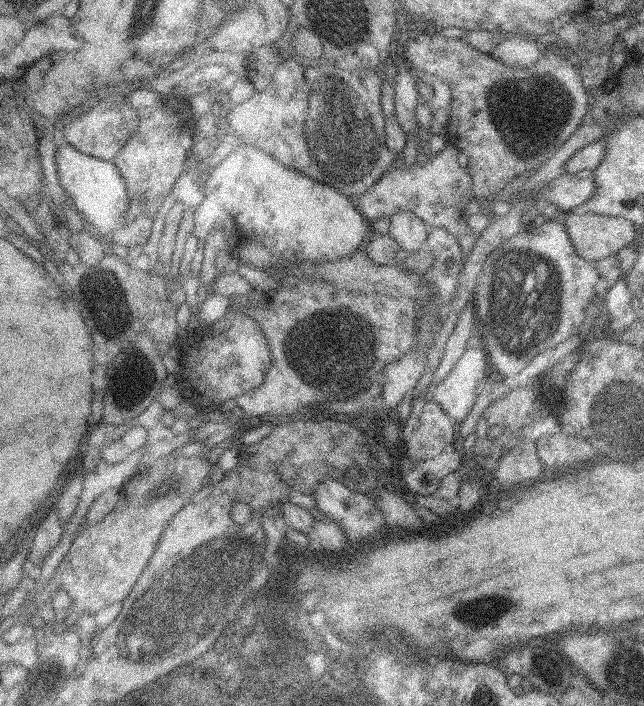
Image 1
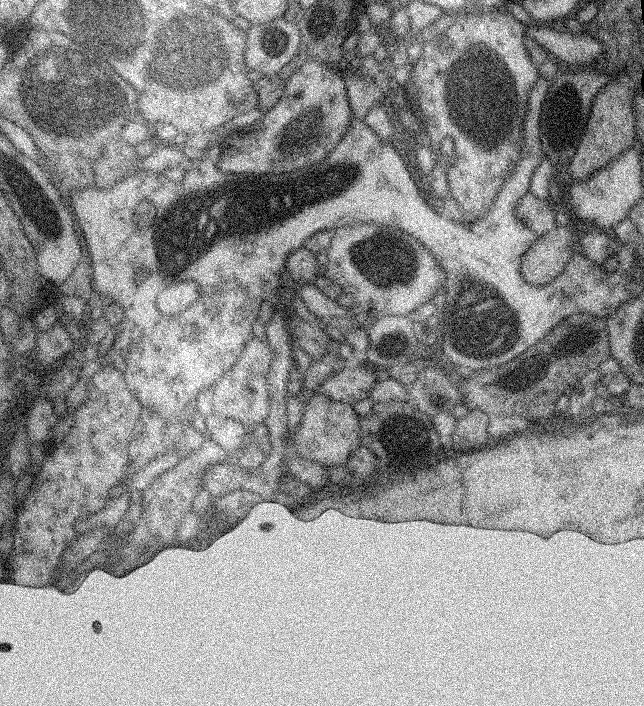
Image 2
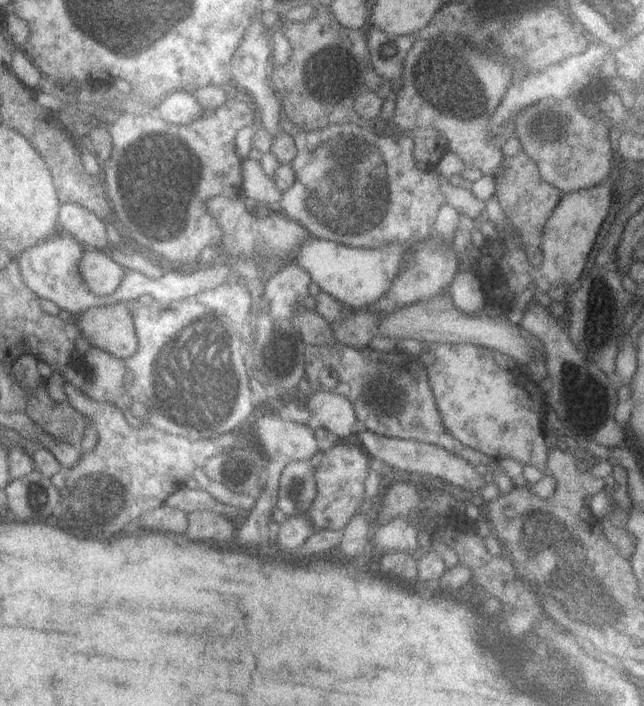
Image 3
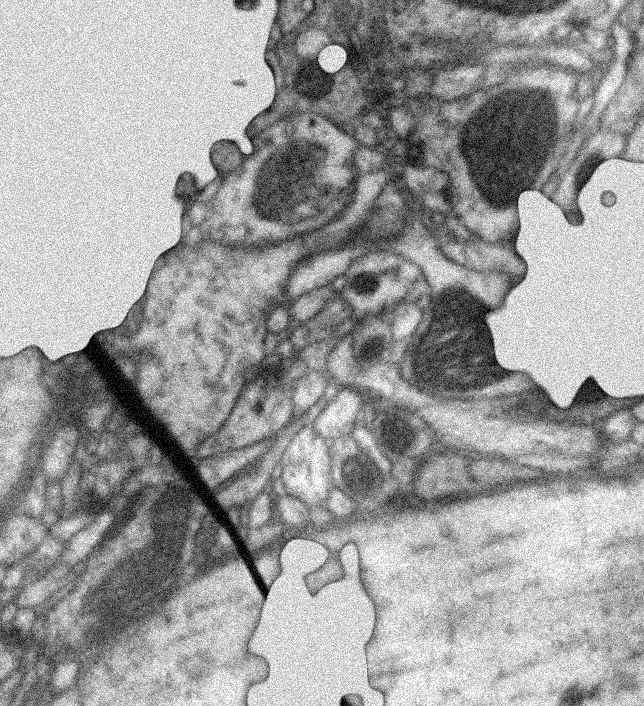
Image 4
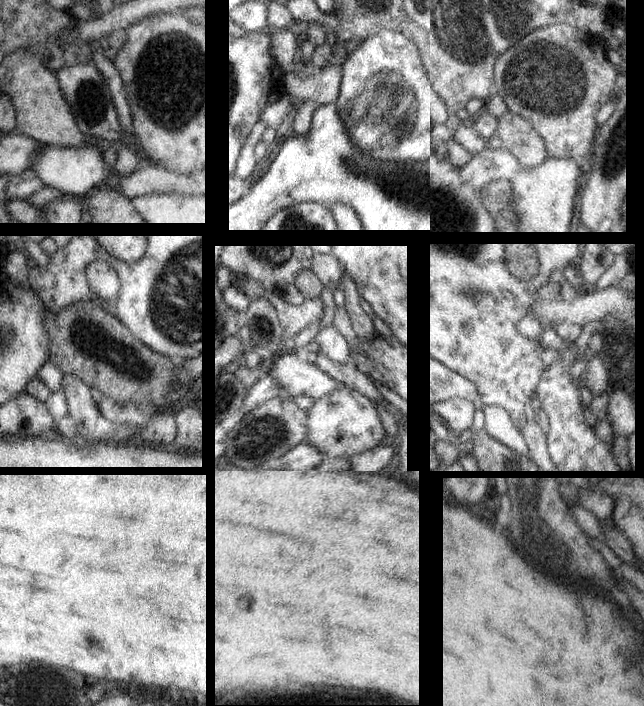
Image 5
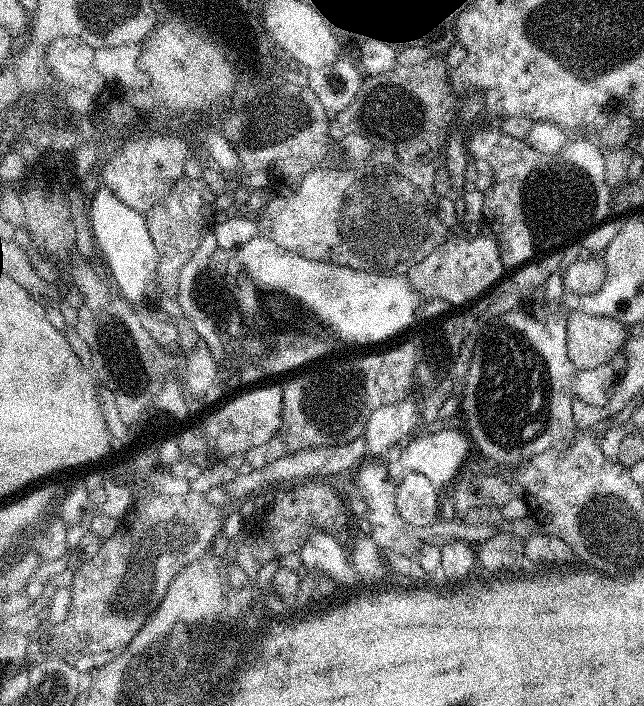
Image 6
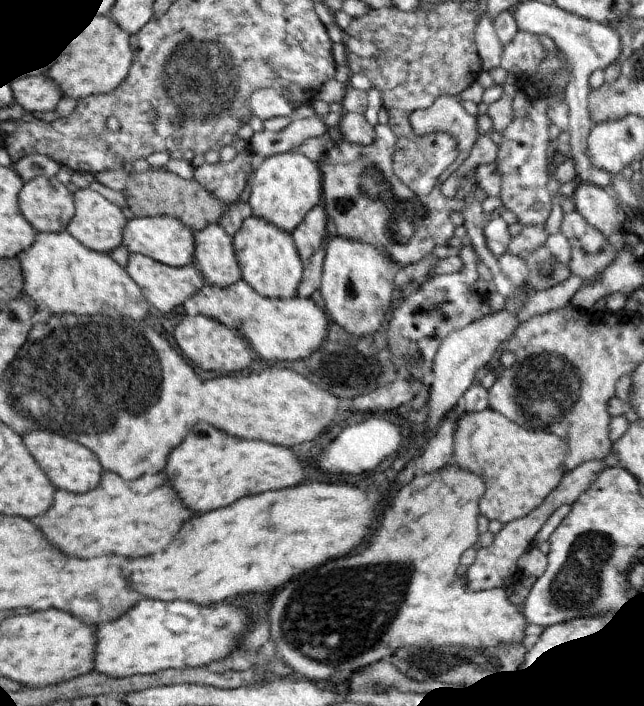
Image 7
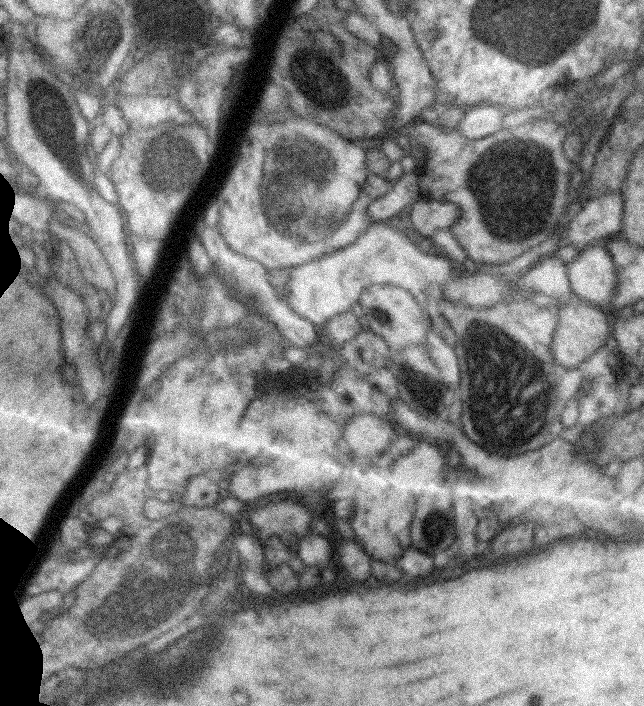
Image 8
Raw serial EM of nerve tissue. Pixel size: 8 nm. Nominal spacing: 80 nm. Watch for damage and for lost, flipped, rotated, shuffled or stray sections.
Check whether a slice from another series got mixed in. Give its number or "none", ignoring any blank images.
7

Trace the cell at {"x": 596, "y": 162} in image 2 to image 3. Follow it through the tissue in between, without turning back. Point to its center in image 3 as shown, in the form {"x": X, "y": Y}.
{"x": 6, "y": 187}

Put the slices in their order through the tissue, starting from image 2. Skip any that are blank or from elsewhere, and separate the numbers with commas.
2, 5, 4, 8, 3, 6, 1

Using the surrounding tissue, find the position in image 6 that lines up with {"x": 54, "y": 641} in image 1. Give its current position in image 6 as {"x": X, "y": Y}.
{"x": 54, "y": 662}

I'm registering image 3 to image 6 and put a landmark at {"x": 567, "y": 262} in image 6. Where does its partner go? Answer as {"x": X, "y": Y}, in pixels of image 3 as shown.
{"x": 134, "y": 261}

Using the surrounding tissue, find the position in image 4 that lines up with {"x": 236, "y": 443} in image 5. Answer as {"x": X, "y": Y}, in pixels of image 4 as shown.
{"x": 374, "y": 480}

